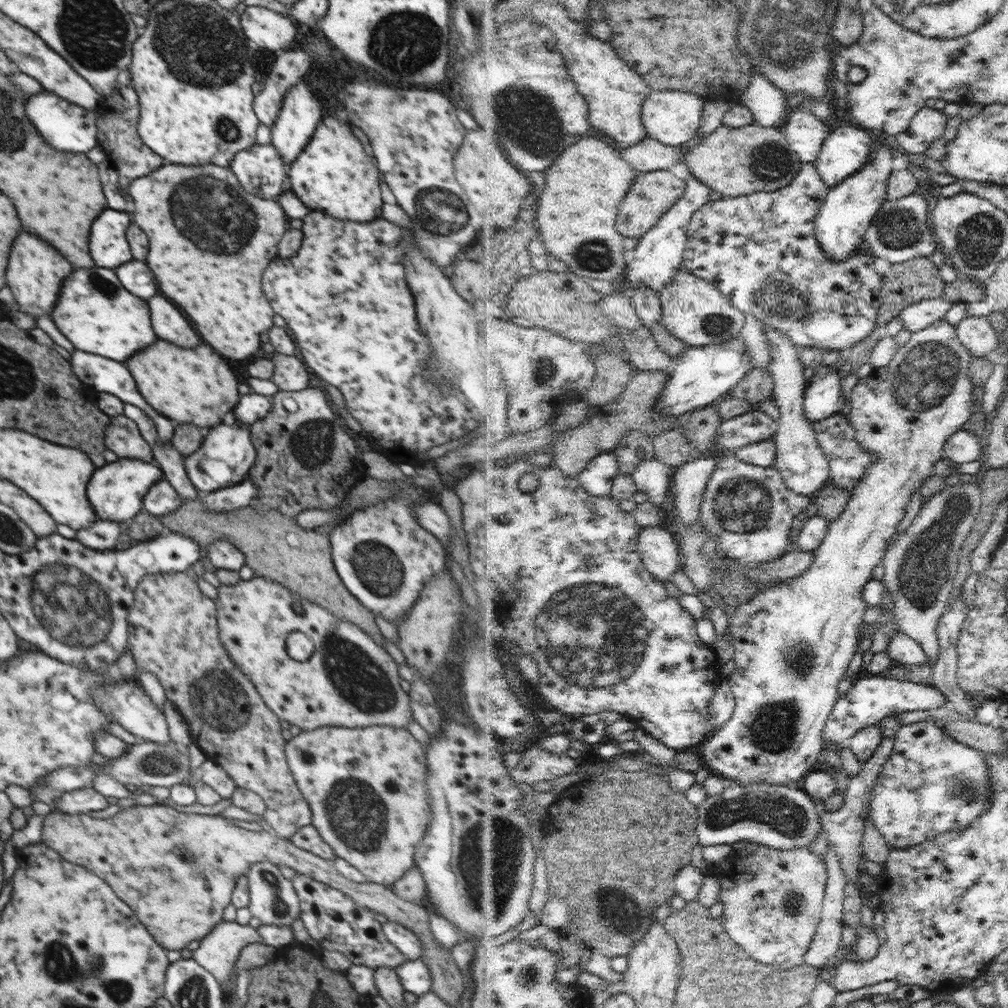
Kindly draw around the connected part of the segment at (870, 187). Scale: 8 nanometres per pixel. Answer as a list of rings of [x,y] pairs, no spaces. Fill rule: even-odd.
[[[877,138],[874,146],[876,151],[872,153],[873,158],[869,164],[829,192],[826,204],[818,216],[817,237],[827,254],[835,260],[846,262],[857,250],[866,246],[865,236],[885,202],[889,200],[890,177],[894,172],[894,152],[886,144],[881,144]]]

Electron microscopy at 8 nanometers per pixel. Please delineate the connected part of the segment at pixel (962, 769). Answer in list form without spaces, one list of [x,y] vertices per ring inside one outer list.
[[[926,719],[917,723],[909,725],[901,725],[895,735],[896,748],[890,757],[890,760],[886,763],[883,773],[880,775],[878,784],[875,786],[873,792],[873,801],[871,804],[871,817],[876,823],[876,826],[881,830],[884,836],[887,836],[889,844],[898,849],[910,849],[916,848],[918,845],[922,845],[926,842],[932,842],[933,838],[940,834],[944,834],[946,831],[951,830],[964,830],[968,825],[972,824],[975,818],[978,818],[980,814],[985,813],[985,810],[991,803],[991,784],[989,781],[989,770],[985,763],[985,755],[981,754],[980,750],[976,750],[973,747],[966,746],[965,743],[960,743],[954,740],[949,735],[947,730],[943,729],[943,726],[939,726],[938,721],[932,719]]]

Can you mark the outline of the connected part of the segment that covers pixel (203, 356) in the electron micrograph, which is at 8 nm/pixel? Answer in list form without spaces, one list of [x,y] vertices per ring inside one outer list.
[[[156,340],[154,346],[134,354],[126,366],[146,402],[162,416],[182,424],[207,429],[218,426],[239,401],[236,376],[208,344],[200,344],[196,352],[196,348],[186,350],[164,340]]]

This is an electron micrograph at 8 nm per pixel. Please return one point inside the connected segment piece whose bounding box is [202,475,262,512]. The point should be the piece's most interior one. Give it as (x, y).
(237, 496)

